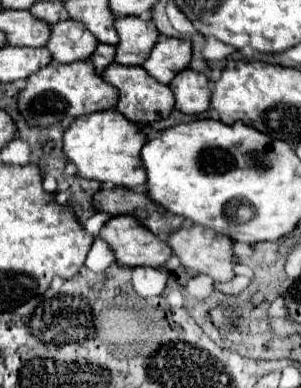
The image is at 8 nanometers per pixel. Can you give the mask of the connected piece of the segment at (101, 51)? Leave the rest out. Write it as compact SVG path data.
M98 44L98 48L90 56L90 62L94 64L96 72L102 74L104 68L114 62L114 56L116 56L116 48L114 46L110 46L110 44Z

